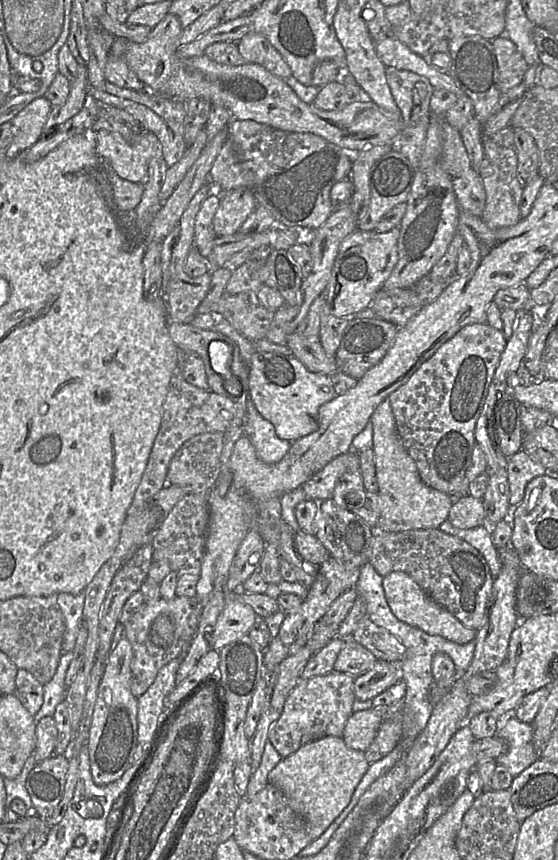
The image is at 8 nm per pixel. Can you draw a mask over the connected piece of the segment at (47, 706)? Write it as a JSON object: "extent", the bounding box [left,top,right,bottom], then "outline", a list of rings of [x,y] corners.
{"extent":[33,649,75,724],"outline":[[[75,649],[62,654],[53,678],[44,685],[43,704],[33,716],[35,724],[44,717],[52,717],[57,705],[64,701],[68,688],[65,684],[65,675],[74,657]]]}

